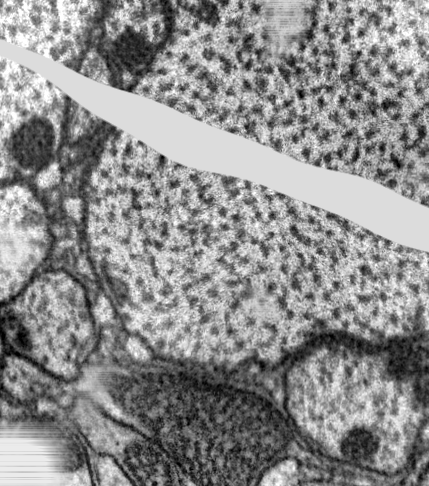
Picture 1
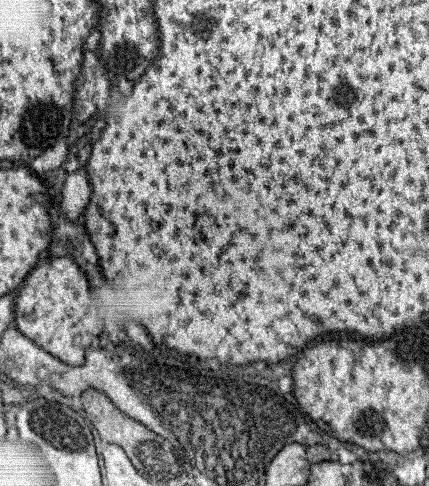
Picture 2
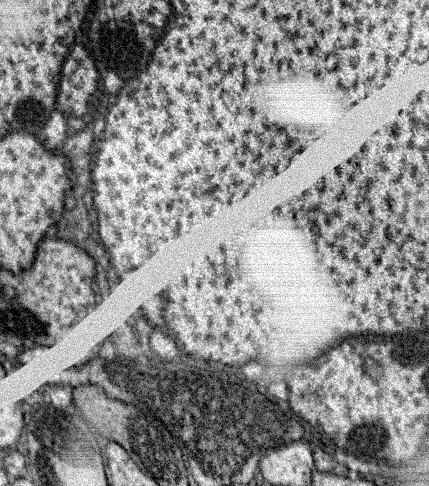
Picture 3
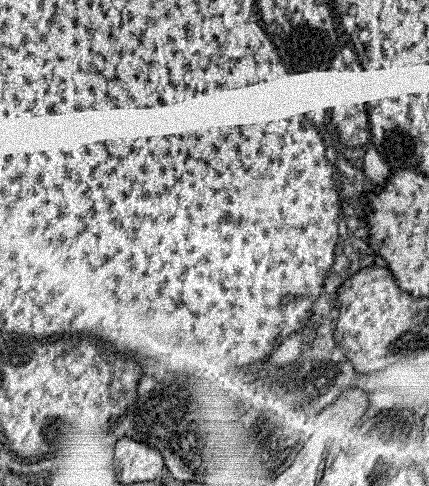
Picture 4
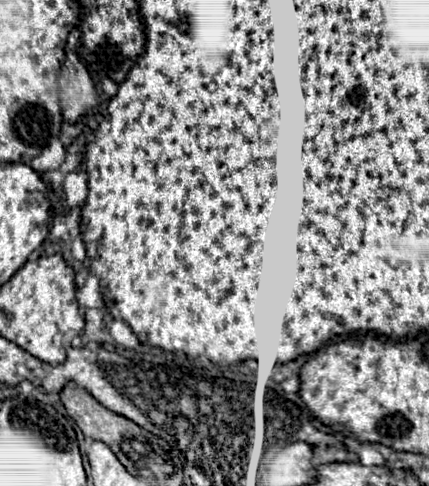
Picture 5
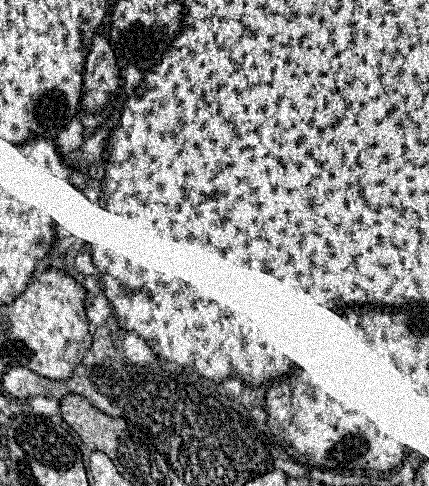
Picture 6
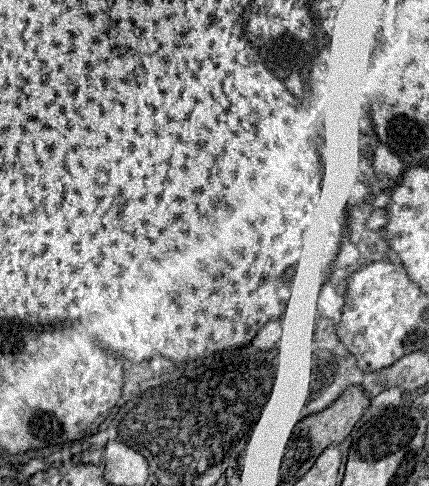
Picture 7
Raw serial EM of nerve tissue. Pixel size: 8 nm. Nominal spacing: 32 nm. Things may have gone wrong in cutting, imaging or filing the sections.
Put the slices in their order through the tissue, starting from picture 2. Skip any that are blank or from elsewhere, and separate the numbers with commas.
2, 5, 1, 7, 6, 4, 3

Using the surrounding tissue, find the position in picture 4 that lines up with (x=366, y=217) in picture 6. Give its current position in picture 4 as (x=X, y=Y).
(x=80, y=252)

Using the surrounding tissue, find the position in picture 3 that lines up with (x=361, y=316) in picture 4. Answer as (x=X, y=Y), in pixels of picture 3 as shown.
(x=69, y=292)

